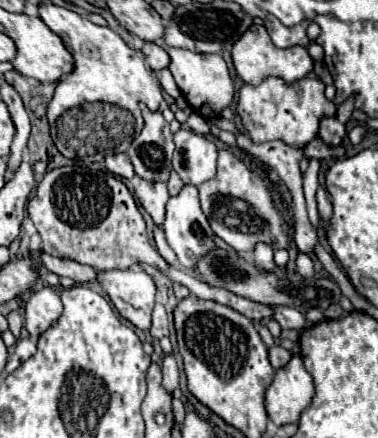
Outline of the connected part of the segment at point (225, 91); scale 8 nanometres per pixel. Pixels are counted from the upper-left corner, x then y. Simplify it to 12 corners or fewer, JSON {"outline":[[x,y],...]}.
{"outline":[[167,48],[185,100],[205,118],[233,100],[219,54]]}

